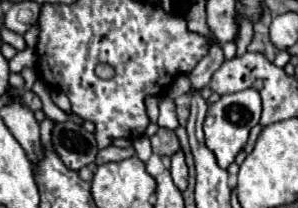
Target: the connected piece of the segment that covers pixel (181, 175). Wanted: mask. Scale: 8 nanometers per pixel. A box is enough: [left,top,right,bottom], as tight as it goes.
[171,150,187,192]

